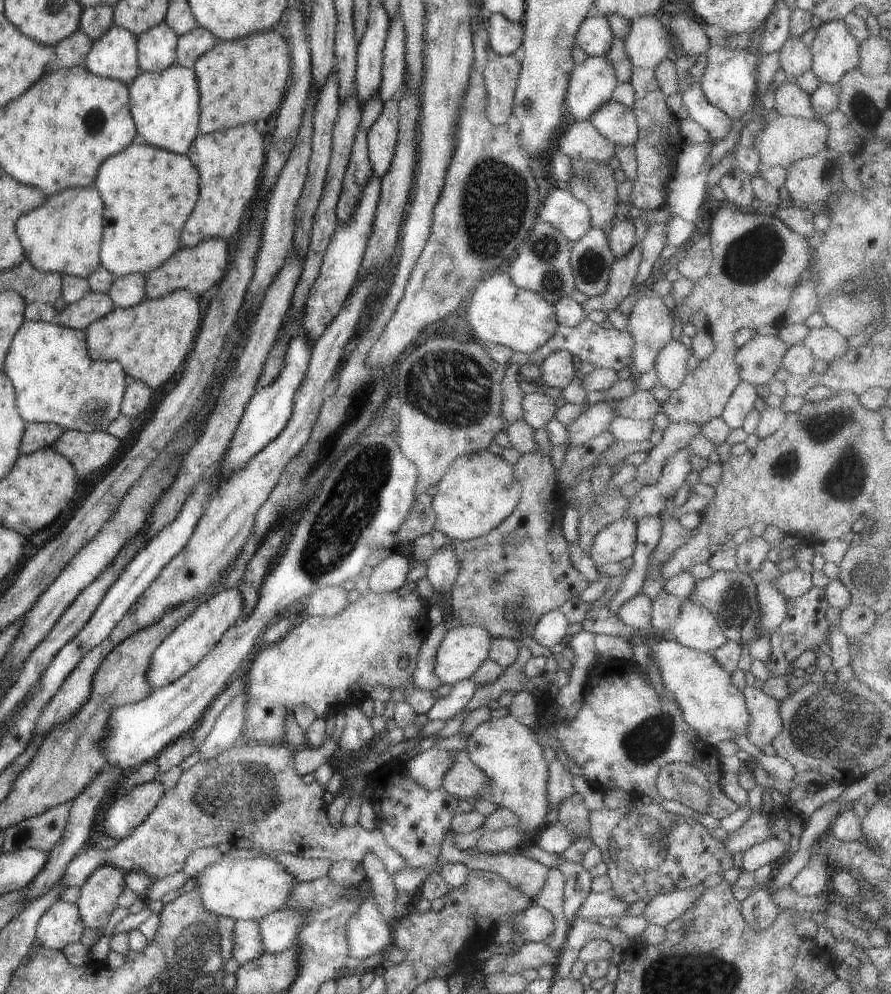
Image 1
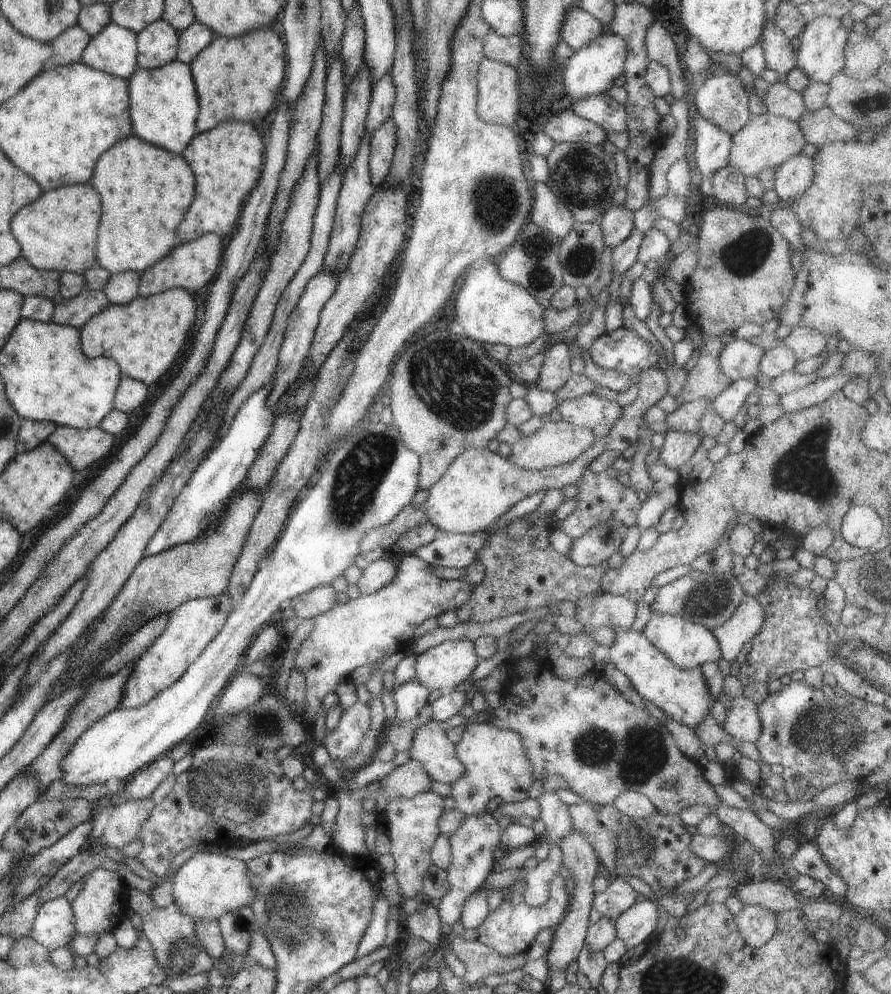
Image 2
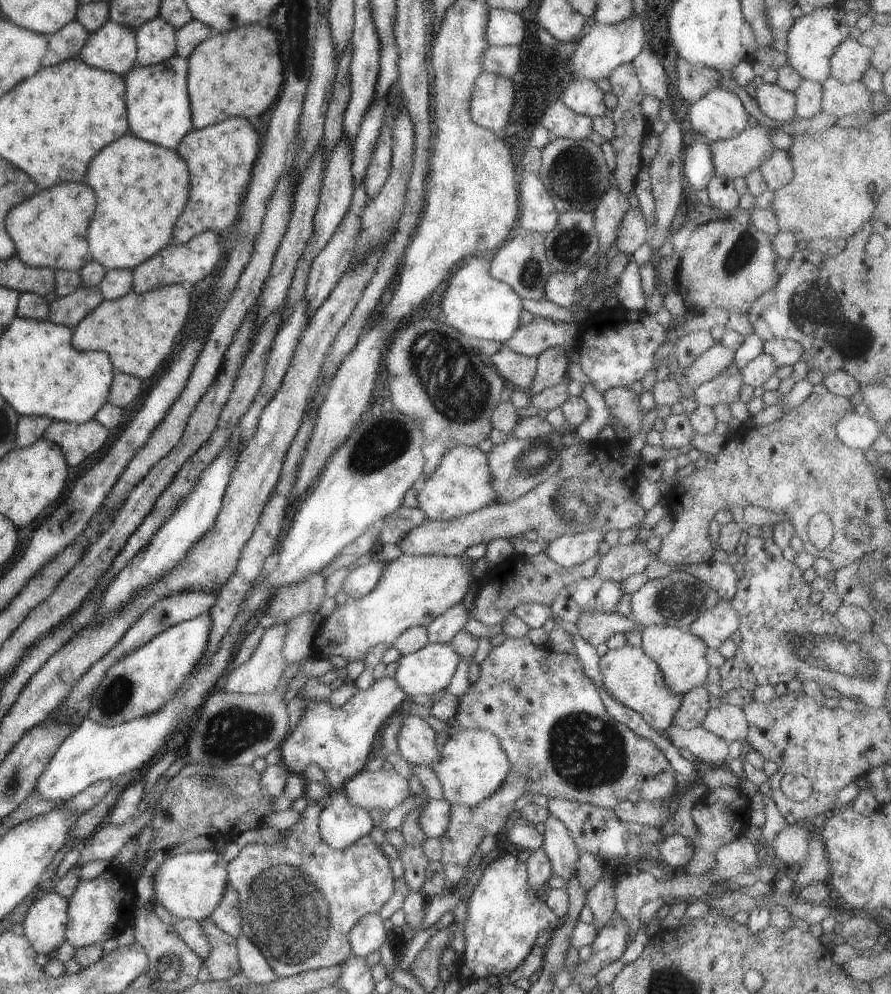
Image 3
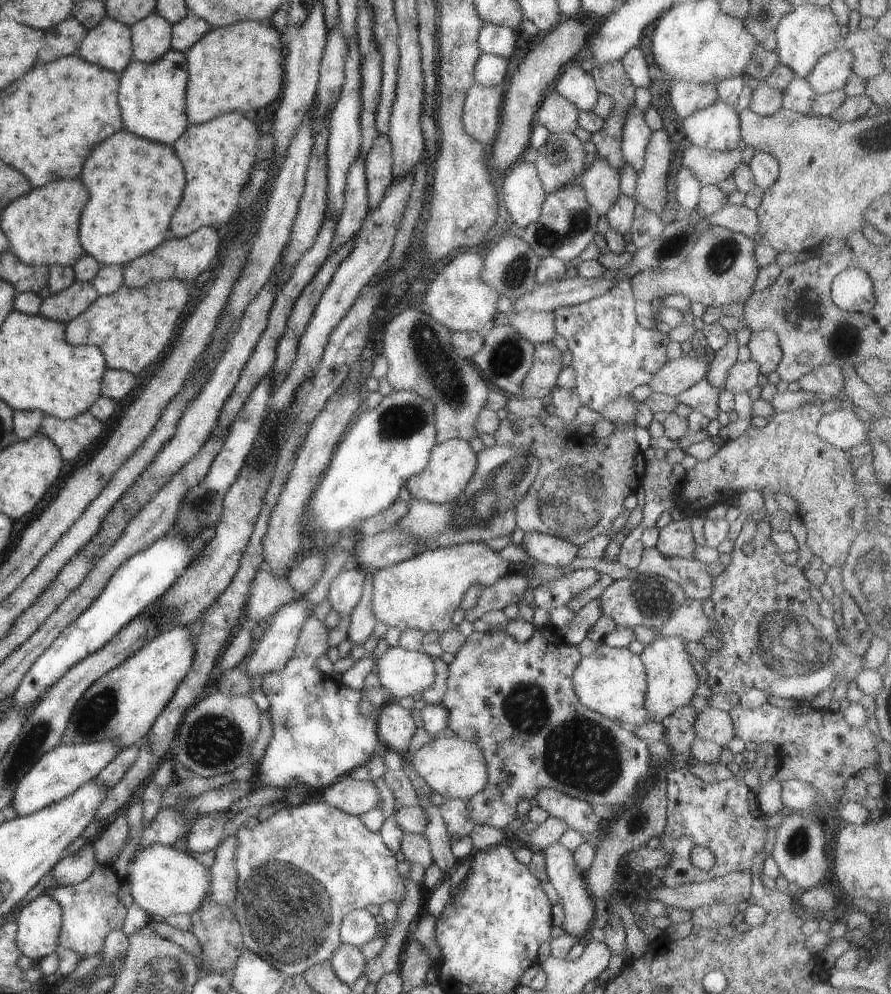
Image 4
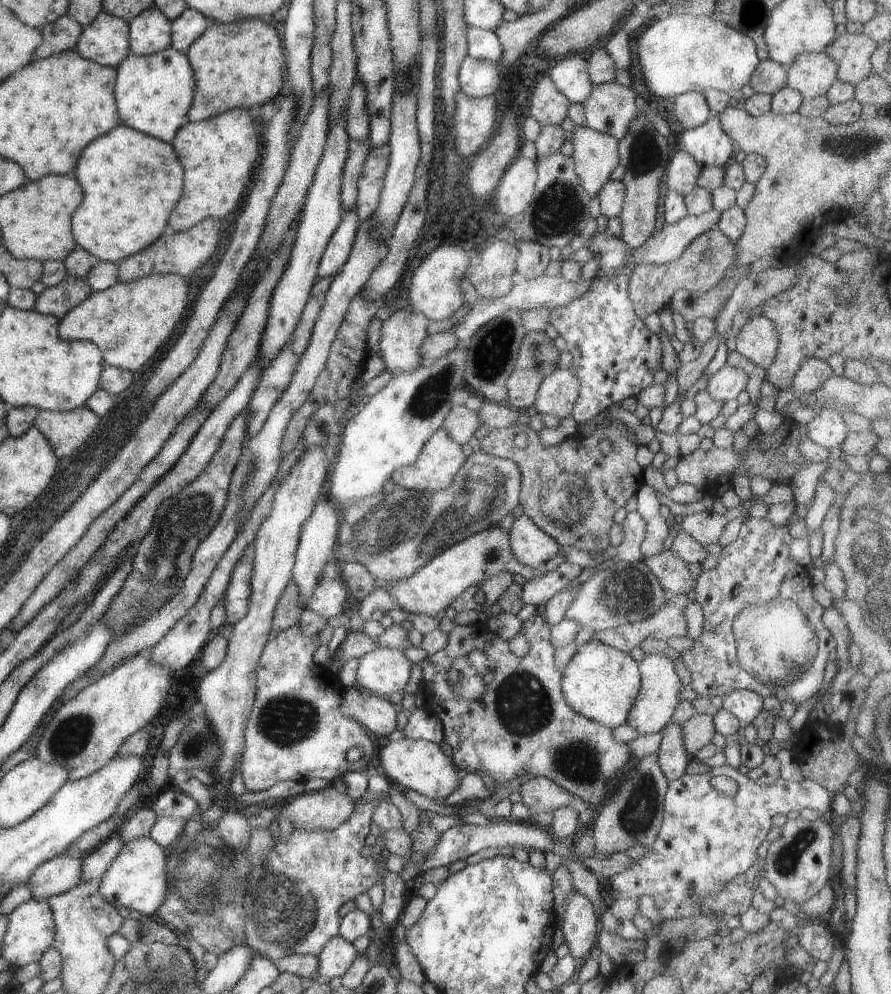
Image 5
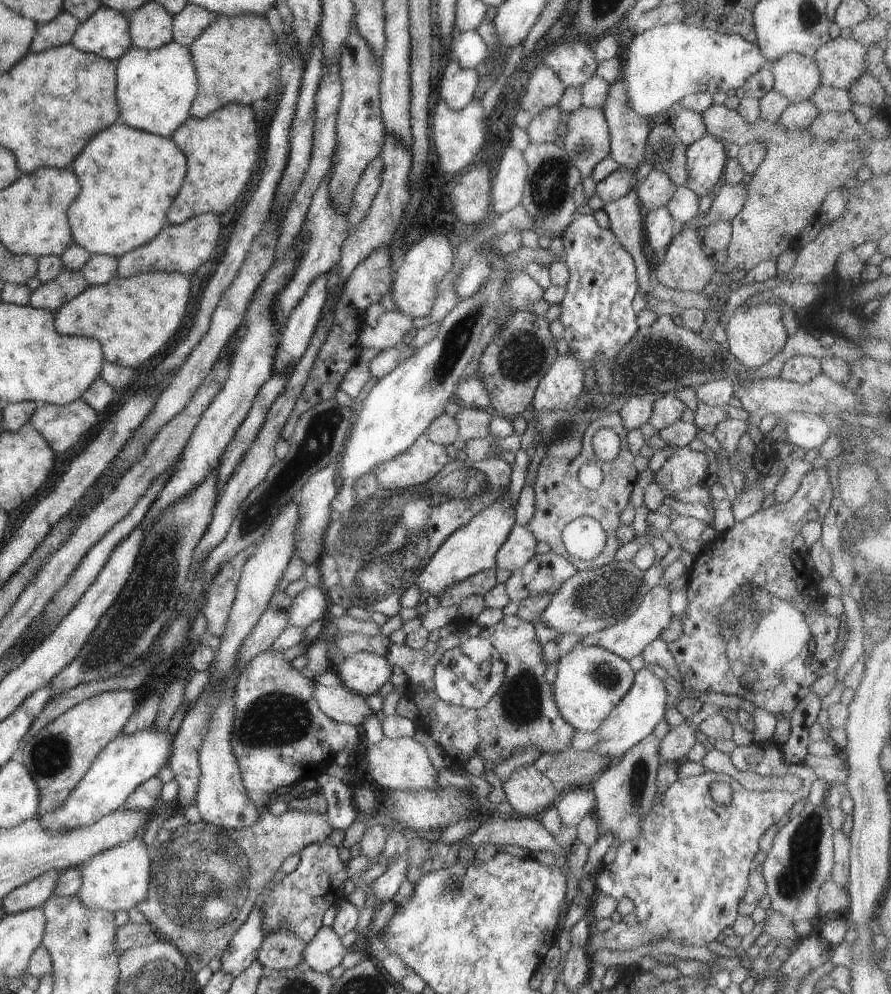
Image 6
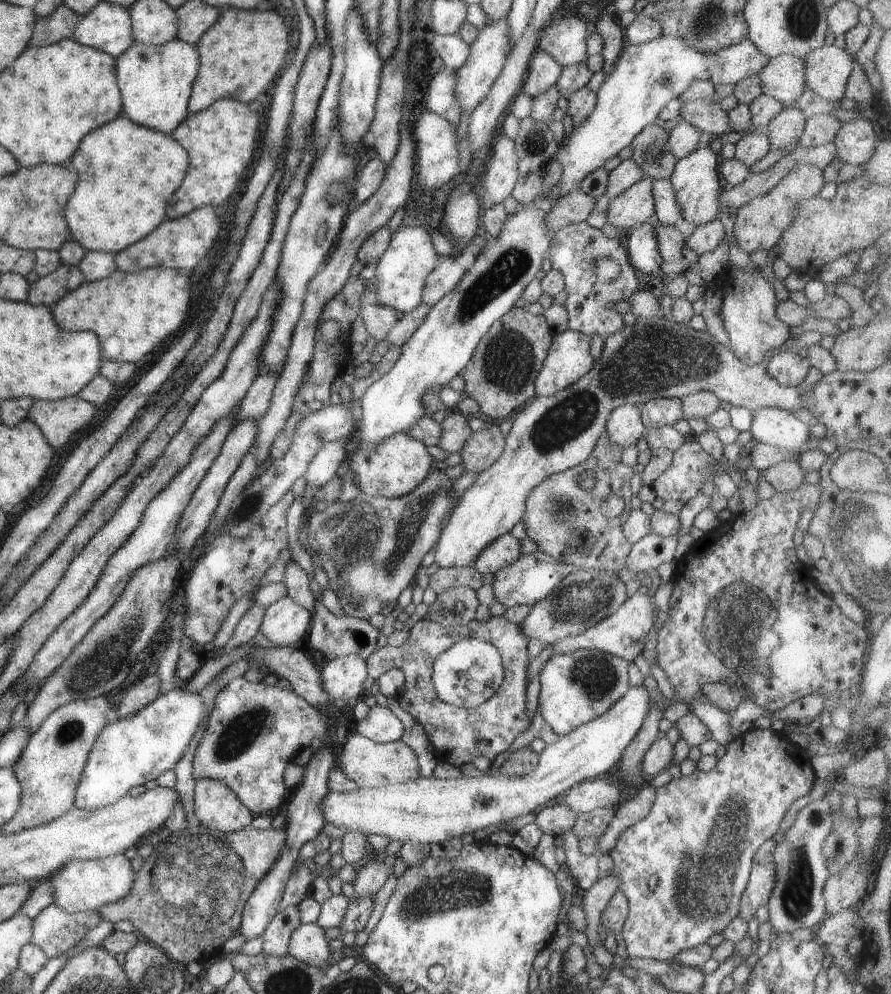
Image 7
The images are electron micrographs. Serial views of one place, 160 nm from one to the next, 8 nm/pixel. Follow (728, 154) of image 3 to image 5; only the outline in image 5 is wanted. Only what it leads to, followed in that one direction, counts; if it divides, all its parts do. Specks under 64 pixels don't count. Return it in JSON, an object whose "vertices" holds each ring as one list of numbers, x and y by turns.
{"vertices":[[685,150,676,153,666,167,666,188,679,195,688,194,694,187,702,166]]}

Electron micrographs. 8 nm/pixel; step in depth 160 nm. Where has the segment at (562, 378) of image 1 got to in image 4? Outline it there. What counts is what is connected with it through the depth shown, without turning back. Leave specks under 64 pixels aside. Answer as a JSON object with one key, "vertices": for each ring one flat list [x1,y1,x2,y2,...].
{"vertices":[[552,342,537,344,532,368,524,377,520,395,527,399,546,398,557,386,557,376,562,367,561,351]]}

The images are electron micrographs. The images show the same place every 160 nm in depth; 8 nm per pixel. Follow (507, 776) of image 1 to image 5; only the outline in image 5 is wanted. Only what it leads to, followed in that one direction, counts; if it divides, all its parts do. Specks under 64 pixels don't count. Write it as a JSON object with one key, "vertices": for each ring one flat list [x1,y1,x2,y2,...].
{"vertices":[[405,736,398,740,390,740,378,753,376,762,392,784,398,784,402,789,414,790,430,800,441,800,448,797,459,786,460,781,442,746,436,743,418,739,407,739]]}

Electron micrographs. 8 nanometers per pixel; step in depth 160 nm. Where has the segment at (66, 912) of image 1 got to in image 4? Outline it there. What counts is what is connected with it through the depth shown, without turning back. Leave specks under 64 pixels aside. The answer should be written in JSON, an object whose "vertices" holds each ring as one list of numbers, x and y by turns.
{"vertices":[[40,895,26,904,15,921,18,948,34,963,51,955,60,946,63,910,50,895]]}

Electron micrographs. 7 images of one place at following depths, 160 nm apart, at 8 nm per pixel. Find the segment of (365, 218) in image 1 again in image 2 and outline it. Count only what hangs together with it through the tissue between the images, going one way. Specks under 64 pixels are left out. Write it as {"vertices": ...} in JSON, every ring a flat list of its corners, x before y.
{"vertices":[[326,268,320,270,316,274,316,277,312,278,306,284,306,288,304,288,304,292,300,296,300,301,296,304,296,308,292,310,292,314,288,318,286,336,284,336,284,342,282,342,282,350,280,350,280,356,278,356,278,368,276,368,274,388,268,394,268,406,270,408,275,408,278,400,282,398,282,394,285,394,286,390,298,380,305,361,310,355,322,310,325,308,326,302,329,302,330,298,334,296,334,292,338,288,338,282,340,282,340,275,338,272,326,270]]}

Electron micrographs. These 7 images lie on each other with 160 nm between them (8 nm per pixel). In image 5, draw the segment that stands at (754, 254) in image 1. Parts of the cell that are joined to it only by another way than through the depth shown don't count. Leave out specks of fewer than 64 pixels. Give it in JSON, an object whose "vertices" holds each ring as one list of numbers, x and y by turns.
{"vertices":[[714,228,695,238,672,262,654,266,650,263,636,265,629,278,629,295,634,313,642,320,649,314,658,313,677,290,705,293,722,282,724,271,735,261,737,248,720,229]]}

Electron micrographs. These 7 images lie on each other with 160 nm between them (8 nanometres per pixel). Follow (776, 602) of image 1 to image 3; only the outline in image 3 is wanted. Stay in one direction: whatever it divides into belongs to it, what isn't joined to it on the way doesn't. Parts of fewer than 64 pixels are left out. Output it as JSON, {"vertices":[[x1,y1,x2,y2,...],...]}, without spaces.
{"vertices":[[722,599,684,630,701,638,708,647,718,649,726,639,730,639,730,635,738,630,738,627,739,618,736,611,730,606,730,601]]}

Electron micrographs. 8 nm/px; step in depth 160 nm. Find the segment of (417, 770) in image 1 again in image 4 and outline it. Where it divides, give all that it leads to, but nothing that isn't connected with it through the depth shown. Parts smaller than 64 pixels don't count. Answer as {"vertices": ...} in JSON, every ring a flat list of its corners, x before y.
{"vertices":[[349,775,326,787,319,800,346,814,358,816,381,804,374,782,352,780]]}

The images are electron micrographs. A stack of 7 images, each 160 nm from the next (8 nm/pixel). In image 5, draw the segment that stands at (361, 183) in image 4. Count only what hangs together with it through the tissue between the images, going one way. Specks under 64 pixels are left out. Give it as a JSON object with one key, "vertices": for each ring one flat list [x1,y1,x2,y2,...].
{"vertices":[[355,210,344,211,341,219,340,226,334,231,326,250,322,253,317,270,318,281,328,277,333,279,342,270,350,254,361,220]]}

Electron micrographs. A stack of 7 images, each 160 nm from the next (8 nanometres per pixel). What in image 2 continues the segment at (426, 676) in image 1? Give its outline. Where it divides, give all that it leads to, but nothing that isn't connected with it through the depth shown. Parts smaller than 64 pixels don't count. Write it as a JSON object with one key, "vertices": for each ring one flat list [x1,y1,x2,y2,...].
{"vertices":[[410,680,402,686,398,686,394,694,394,704,396,704,396,720,406,722,406,720,419,721,424,708,428,705,428,696,431,693,422,682]]}

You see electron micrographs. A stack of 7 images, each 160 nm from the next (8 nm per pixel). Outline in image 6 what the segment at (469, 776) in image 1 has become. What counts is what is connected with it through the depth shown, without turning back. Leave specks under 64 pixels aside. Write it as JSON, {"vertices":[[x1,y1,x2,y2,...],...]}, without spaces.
{"vertices":[[326,669,313,677,315,699,321,711,332,720,362,727,364,718,372,714,367,698,348,690,338,678,335,670]]}

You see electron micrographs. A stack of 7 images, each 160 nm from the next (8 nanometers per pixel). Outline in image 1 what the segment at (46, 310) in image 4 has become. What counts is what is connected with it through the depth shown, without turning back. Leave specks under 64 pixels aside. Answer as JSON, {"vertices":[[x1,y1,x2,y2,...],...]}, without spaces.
{"vertices":[[90,292,78,302,66,304,58,314,56,314,53,324,61,325,70,329,86,331,92,322,110,314,115,310,114,302,107,294]]}

